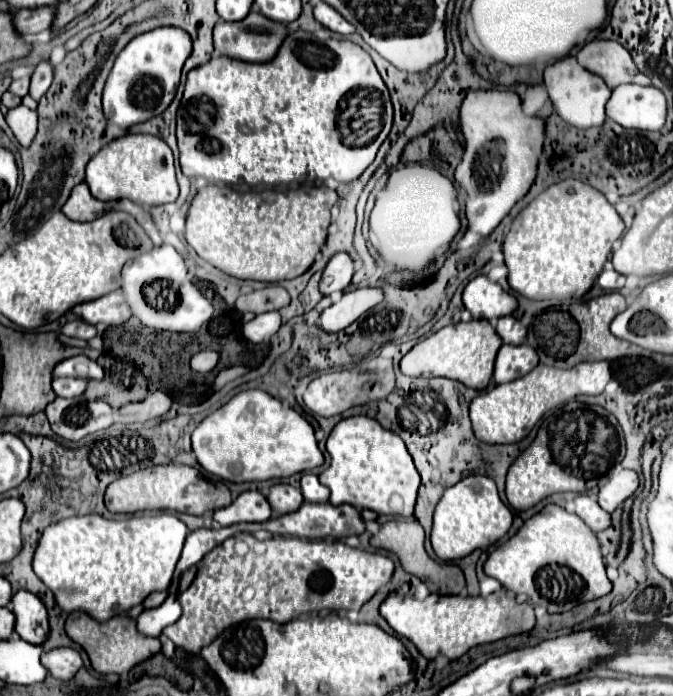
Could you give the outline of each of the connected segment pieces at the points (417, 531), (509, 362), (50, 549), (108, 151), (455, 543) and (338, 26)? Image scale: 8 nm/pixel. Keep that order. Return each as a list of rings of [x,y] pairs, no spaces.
[[[390,520],[390,522],[384,522],[380,532],[374,534],[370,538],[370,544],[374,548],[384,548],[384,550],[390,550],[394,554],[398,554],[400,562],[402,562],[402,568],[414,576],[418,576],[422,582],[430,584],[430,592],[438,592],[438,594],[464,594],[464,574],[462,570],[456,566],[456,564],[438,564],[436,560],[432,560],[428,556],[428,552],[424,550],[424,530],[422,526],[414,520],[414,522],[396,522],[396,520]]]
[[[504,344],[496,356],[494,382],[502,384],[502,382],[522,378],[524,374],[528,374],[536,366],[538,366],[538,354],[532,346],[528,346],[528,344],[520,344],[520,346]]]
[[[170,512],[156,514],[134,514],[126,520],[108,520],[98,514],[72,516],[60,522],[50,524],[38,542],[34,554],[34,572],[36,576],[54,592],[56,604],[66,612],[86,612],[94,620],[110,620],[114,614],[124,614],[132,606],[140,604],[150,592],[166,590],[174,572],[174,566],[180,558],[184,538],[188,528],[178,516]]]
[[[126,134],[104,146],[86,166],[86,184],[98,200],[130,198],[136,204],[158,206],[178,198],[178,182],[170,146],[152,134]]]
[[[468,476],[460,480],[456,486],[450,486],[436,510],[434,510],[434,526],[432,526],[432,548],[442,560],[458,560],[474,552],[476,548],[488,548],[496,540],[500,540],[512,526],[512,512],[500,500],[496,482],[488,476]]]
[[[318,2],[316,4],[314,18],[322,26],[326,26],[328,30],[332,30],[332,32],[338,32],[338,34],[352,34],[354,32],[354,26],[338,10],[334,10],[332,6],[328,6],[326,2]]]

